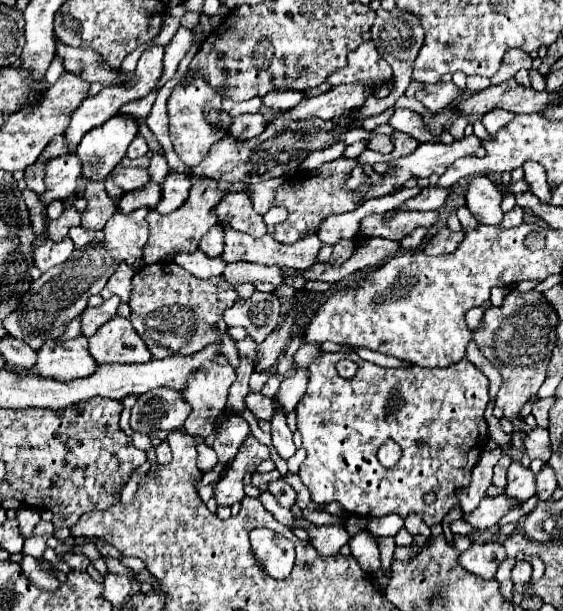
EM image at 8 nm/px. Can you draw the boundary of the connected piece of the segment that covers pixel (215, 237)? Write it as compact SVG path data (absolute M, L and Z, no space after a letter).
M215 225L207 231L207 235L203 235L203 239L199 241L199 249L205 251L209 257L217 257L223 253L223 225Z

